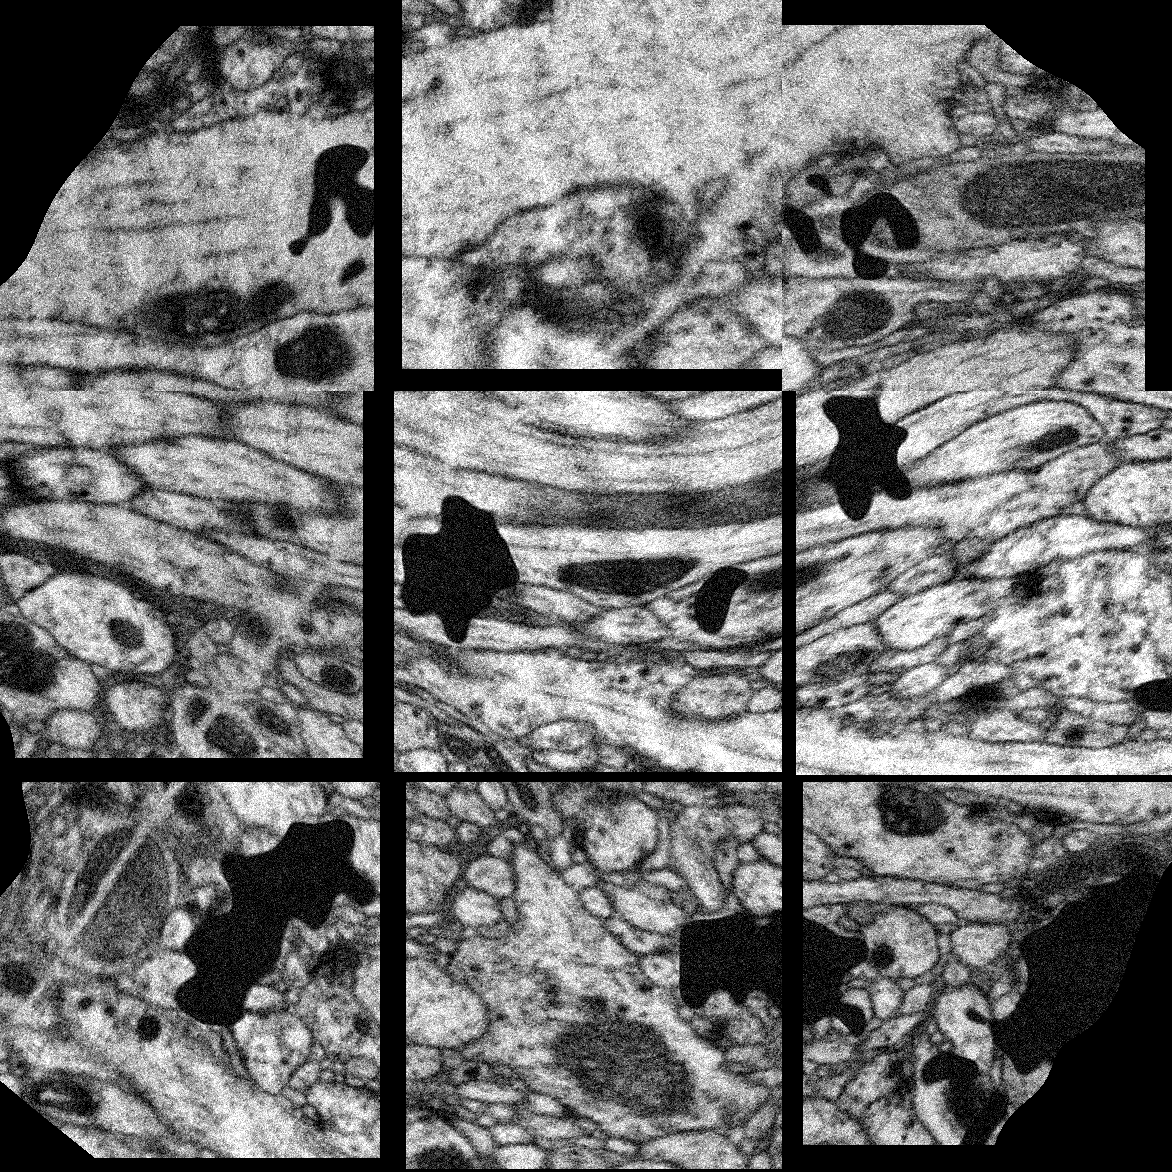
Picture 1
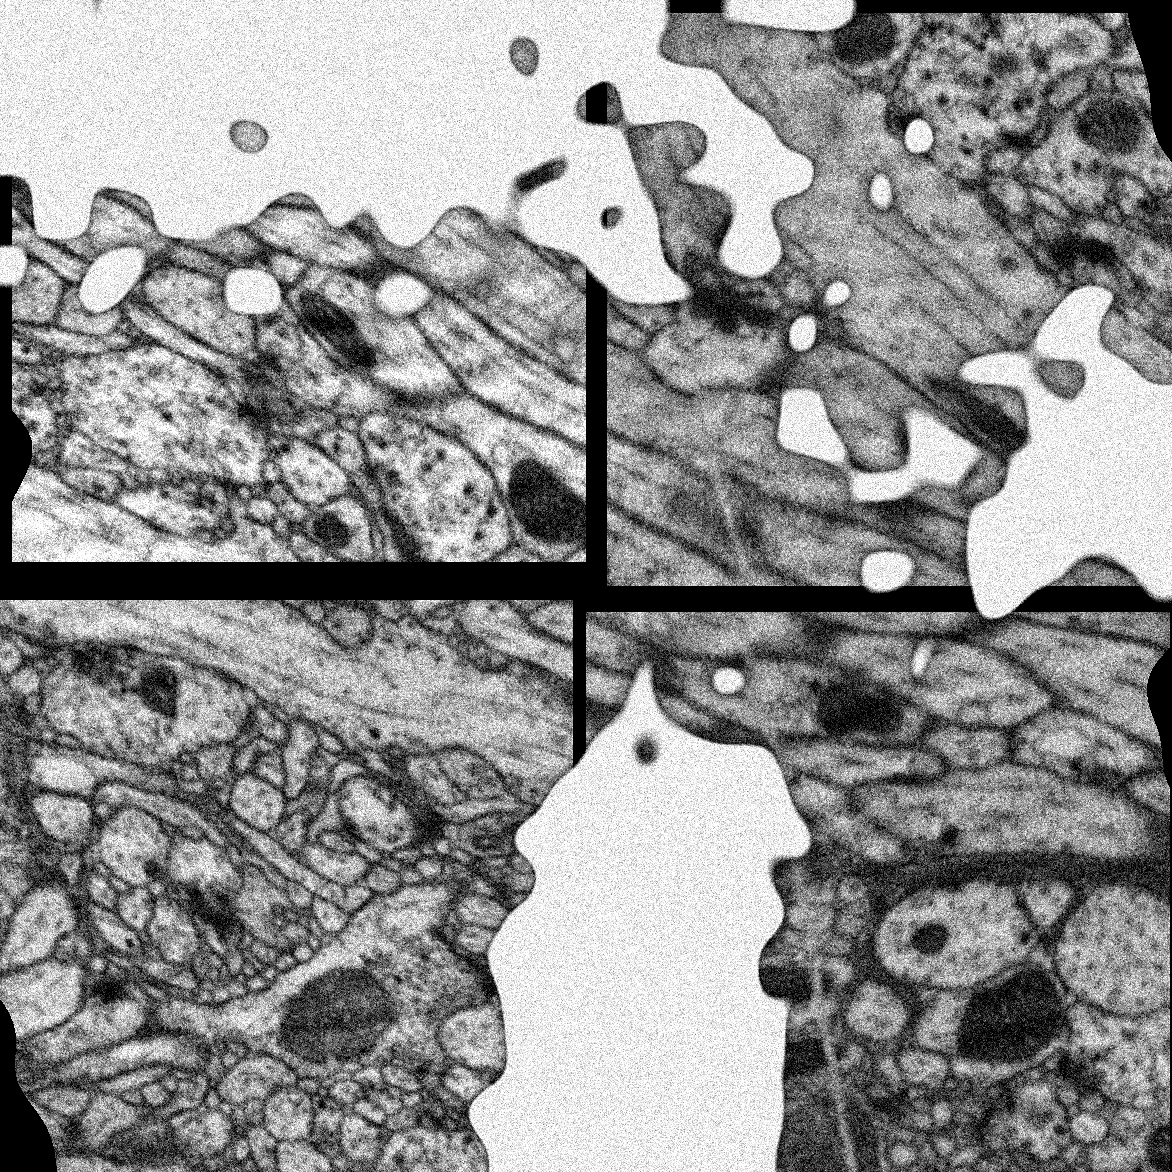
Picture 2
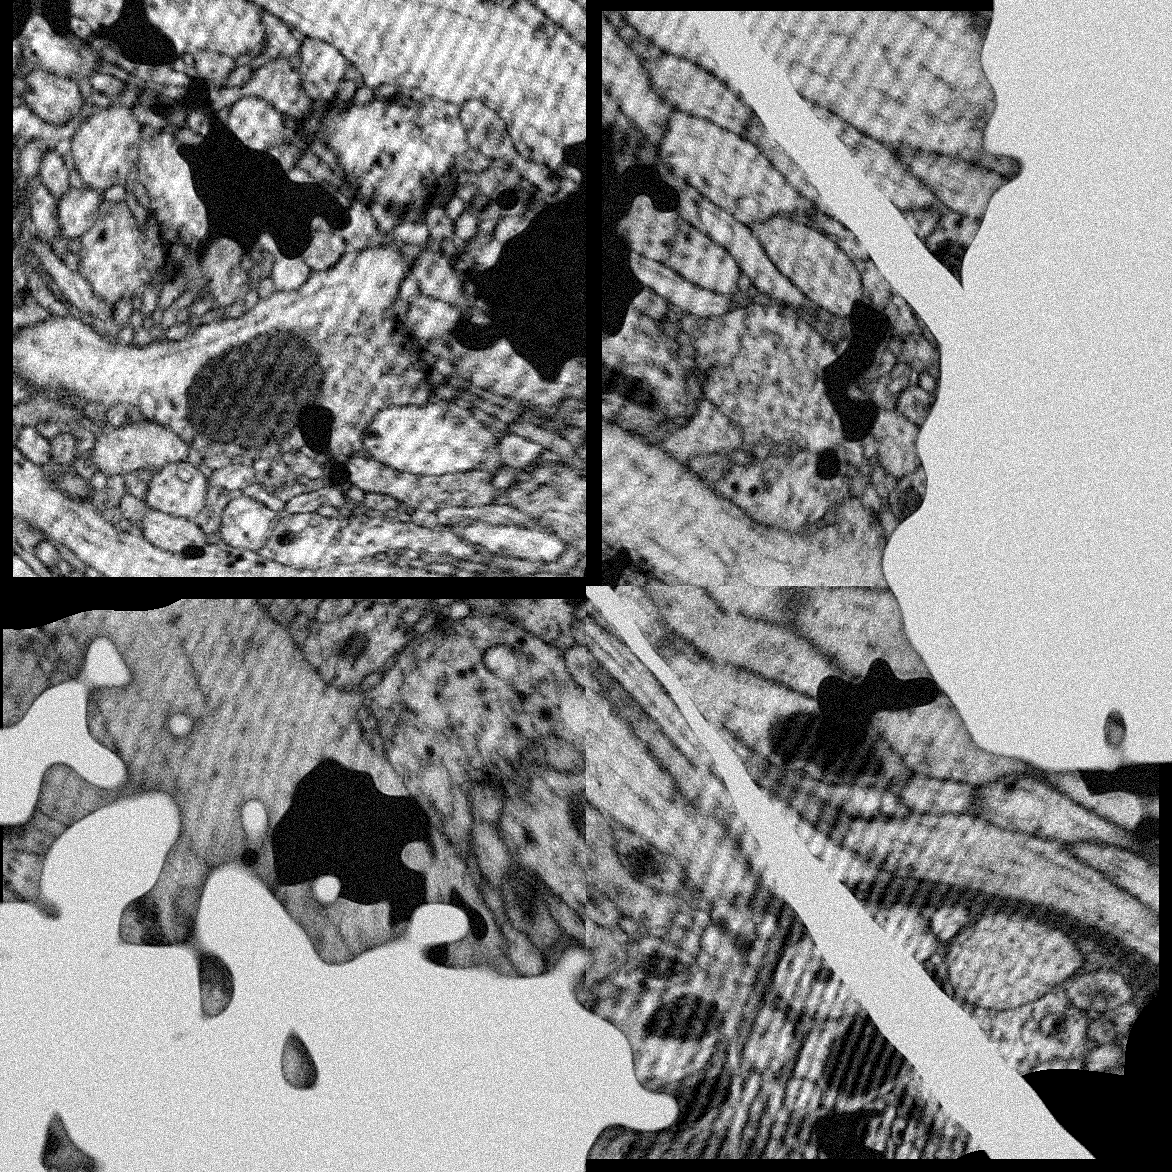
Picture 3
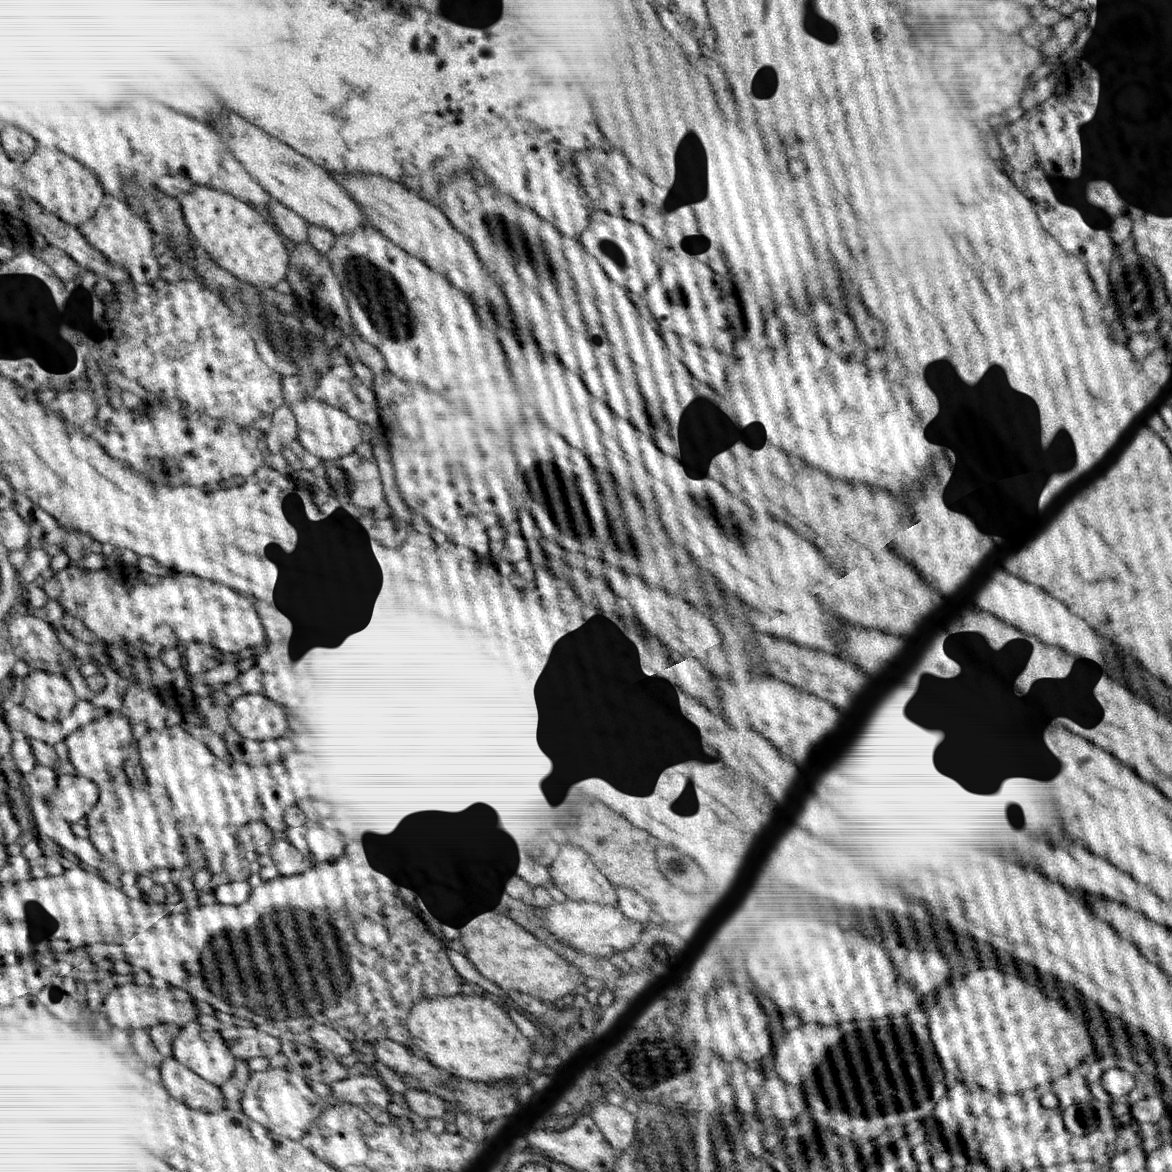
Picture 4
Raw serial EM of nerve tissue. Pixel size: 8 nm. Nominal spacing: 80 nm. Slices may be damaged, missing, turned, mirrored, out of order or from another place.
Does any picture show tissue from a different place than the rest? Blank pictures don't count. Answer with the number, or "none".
none

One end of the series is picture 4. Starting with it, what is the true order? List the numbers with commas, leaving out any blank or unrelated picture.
4, 3, 2, 1

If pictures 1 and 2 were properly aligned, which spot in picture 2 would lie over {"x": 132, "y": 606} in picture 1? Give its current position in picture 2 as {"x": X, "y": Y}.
{"x": 939, "y": 897}

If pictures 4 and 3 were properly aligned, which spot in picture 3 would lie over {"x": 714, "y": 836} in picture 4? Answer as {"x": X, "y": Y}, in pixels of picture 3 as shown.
{"x": 679, "y": 836}

